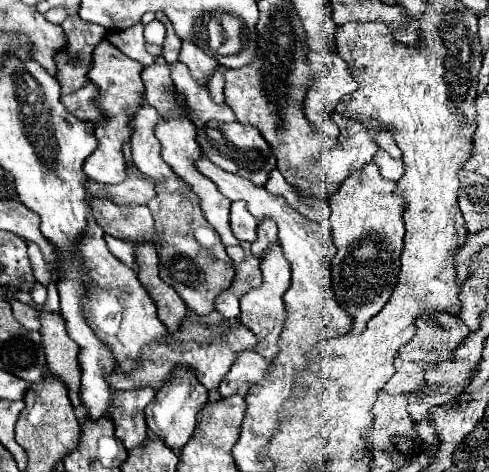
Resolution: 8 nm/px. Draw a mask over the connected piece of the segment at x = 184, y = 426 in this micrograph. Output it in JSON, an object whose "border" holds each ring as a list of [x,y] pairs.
{"border":[[[178,368],[168,380],[168,386],[156,392],[152,406],[146,408],[146,424],[152,430],[152,434],[158,436],[158,440],[162,440],[170,450],[182,452],[182,448],[186,446],[186,442],[192,438],[196,430],[198,412],[204,408],[206,402],[208,402],[208,392],[196,380],[196,376],[186,368]]]}

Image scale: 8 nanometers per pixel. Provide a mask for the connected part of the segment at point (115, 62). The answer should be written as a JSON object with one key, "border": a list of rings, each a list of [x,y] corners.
{"border":[[[102,40],[100,46],[94,50],[94,60],[92,60],[92,70],[90,70],[90,82],[96,86],[98,96],[94,98],[96,108],[102,112],[102,120],[92,122],[94,124],[94,134],[98,138],[98,148],[92,152],[88,162],[84,162],[84,174],[86,178],[100,182],[100,184],[120,184],[126,174],[116,174],[116,170],[124,168],[124,158],[122,158],[122,144],[130,138],[130,118],[132,110],[136,106],[142,106],[142,78],[140,78],[142,64],[128,58],[122,54],[116,46],[112,46],[108,40]]]}

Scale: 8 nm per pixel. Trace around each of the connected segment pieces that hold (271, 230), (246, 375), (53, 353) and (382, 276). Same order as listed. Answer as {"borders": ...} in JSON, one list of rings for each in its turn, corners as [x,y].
{"borders":[[[[272,218],[260,220],[260,224],[258,224],[258,238],[256,238],[256,242],[252,242],[252,252],[256,252],[258,258],[262,258],[262,254],[264,254],[268,244],[278,240],[276,232],[278,232],[278,226],[276,226],[276,222]]],[[[244,352],[244,354],[240,354],[236,364],[232,364],[230,372],[220,382],[218,394],[222,398],[228,398],[232,394],[246,396],[248,388],[252,384],[264,380],[264,376],[270,368],[272,368],[272,360],[260,356],[258,352]]],[[[40,314],[40,320],[48,372],[66,384],[72,406],[80,406],[80,364],[76,362],[76,350],[80,348],[64,330],[64,318],[60,314]]],[[[374,162],[362,166],[360,170],[354,170],[342,184],[340,190],[330,198],[332,208],[332,238],[336,246],[336,256],[332,258],[332,284],[336,292],[336,300],[348,310],[350,316],[354,316],[354,328],[352,332],[362,332],[370,318],[374,318],[390,300],[390,294],[398,282],[400,272],[400,256],[404,248],[404,198],[396,194],[396,182],[386,180],[380,176]]]]}

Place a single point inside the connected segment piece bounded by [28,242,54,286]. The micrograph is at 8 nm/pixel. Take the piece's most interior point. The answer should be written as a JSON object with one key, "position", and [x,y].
{"position":[40,267]}

